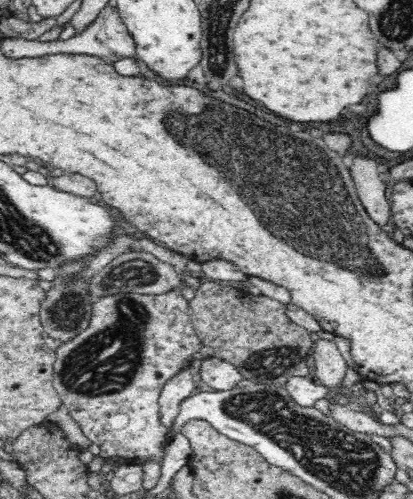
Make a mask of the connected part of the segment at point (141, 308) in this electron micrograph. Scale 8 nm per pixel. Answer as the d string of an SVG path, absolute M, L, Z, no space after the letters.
M173 288L161 294L123 291L103 295L91 306L89 326L73 339L63 342L55 351L52 374L56 392L85 437L100 447L102 458L139 463L162 460L171 431L162 420L160 391L165 381L183 370L203 347L188 315L188 301L181 296L179 289Z

